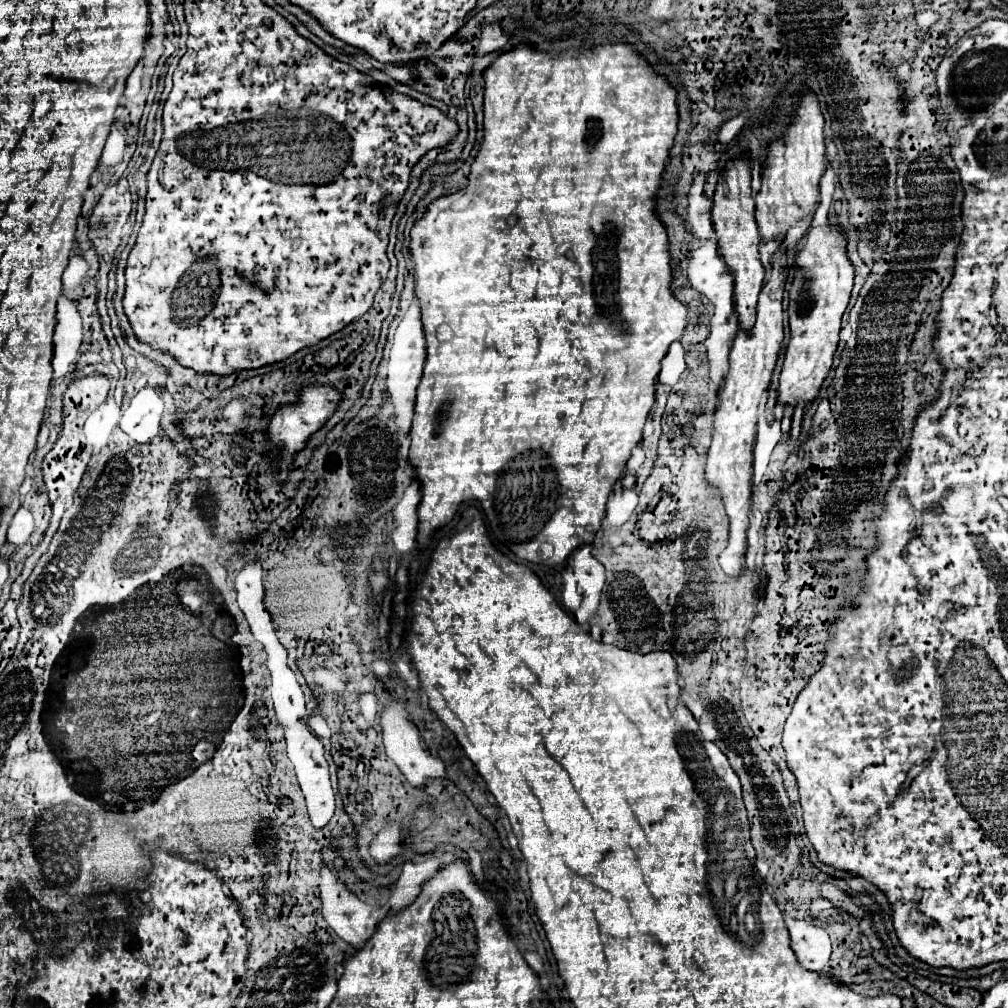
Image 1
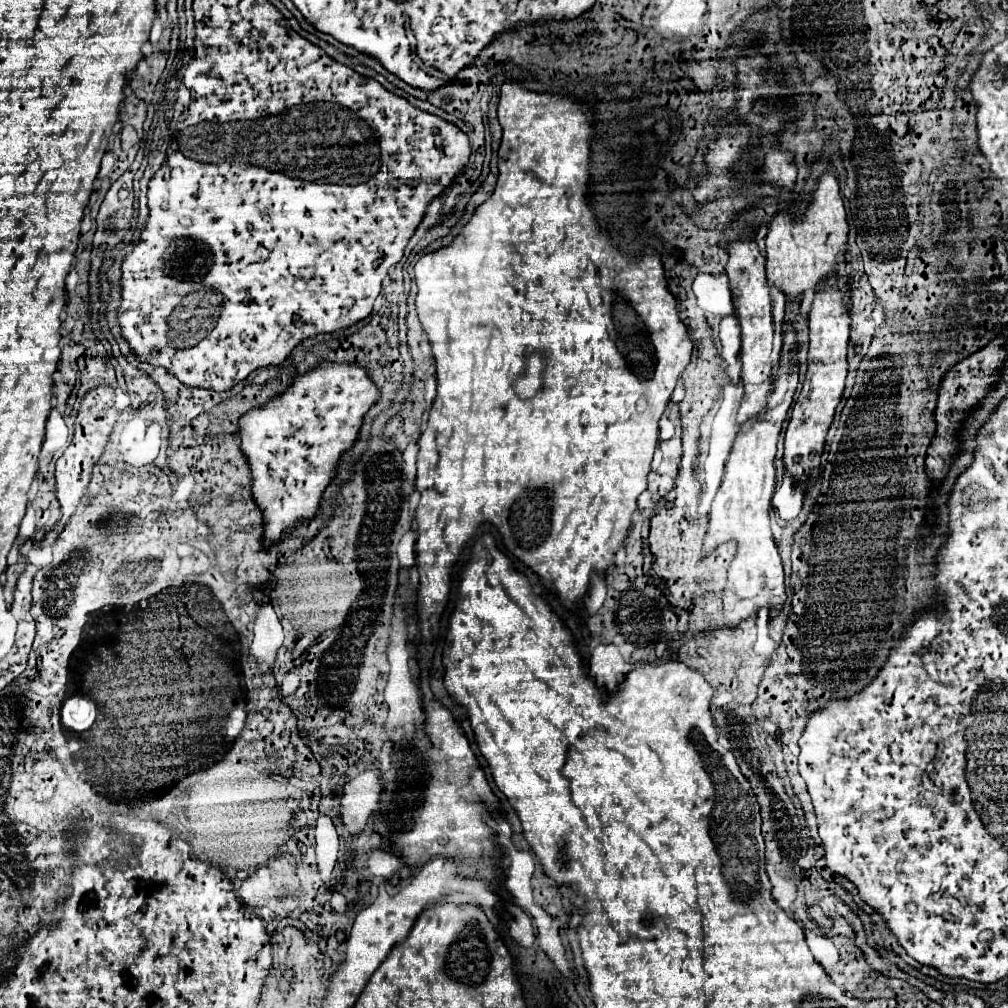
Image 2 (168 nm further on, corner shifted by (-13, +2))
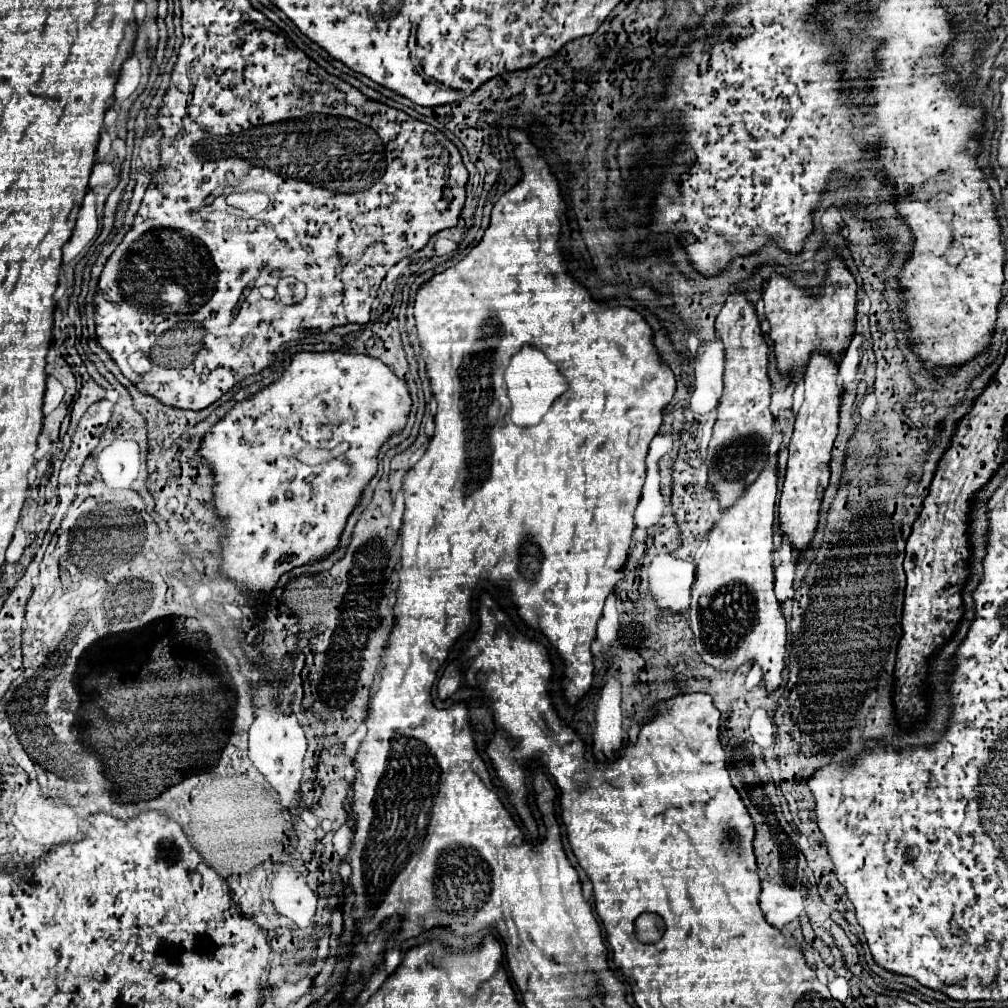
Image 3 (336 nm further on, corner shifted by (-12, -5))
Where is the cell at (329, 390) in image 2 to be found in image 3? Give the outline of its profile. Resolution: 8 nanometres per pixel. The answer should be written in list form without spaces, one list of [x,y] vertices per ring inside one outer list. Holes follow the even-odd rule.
[[[303,351],[291,357],[289,367],[277,381],[249,399],[235,403],[235,407],[203,435],[199,455],[215,477],[213,505],[217,517],[223,519],[219,533],[219,571],[223,577],[241,583],[241,591],[259,619],[265,615],[265,599],[283,573],[321,561],[337,549],[349,515],[359,505],[367,483],[377,473],[379,449],[385,441],[403,431],[409,411],[411,395],[407,383],[381,359],[343,351]],[[309,449],[327,451],[331,459],[327,463],[307,465]]]

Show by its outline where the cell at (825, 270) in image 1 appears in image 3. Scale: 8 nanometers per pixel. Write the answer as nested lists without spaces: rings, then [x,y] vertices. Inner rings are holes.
[[[813,355],[807,371],[805,371],[805,401],[797,413],[793,437],[789,443],[789,461],[787,475],[781,489],[779,503],[779,531],[787,537],[793,551],[803,553],[811,547],[813,535],[817,531],[819,507],[823,501],[823,493],[829,485],[829,459],[833,441],[837,437],[837,421],[839,421],[839,405],[841,395],[837,389],[837,363],[827,355]]]

